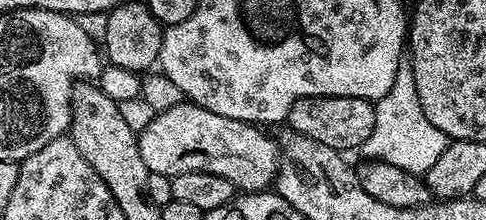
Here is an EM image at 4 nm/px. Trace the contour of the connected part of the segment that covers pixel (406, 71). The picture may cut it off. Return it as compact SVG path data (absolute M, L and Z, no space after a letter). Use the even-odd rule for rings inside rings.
M408 59L400 63L388 95L377 101L374 110L376 127L372 127L372 135L364 139L360 150L363 158L392 163L409 173L424 175L428 167L432 167L432 163L444 155L448 138L444 131L440 131L440 127L432 127L432 123L428 123L428 115L424 115L424 107L420 107L420 99L416 95L416 79Z

